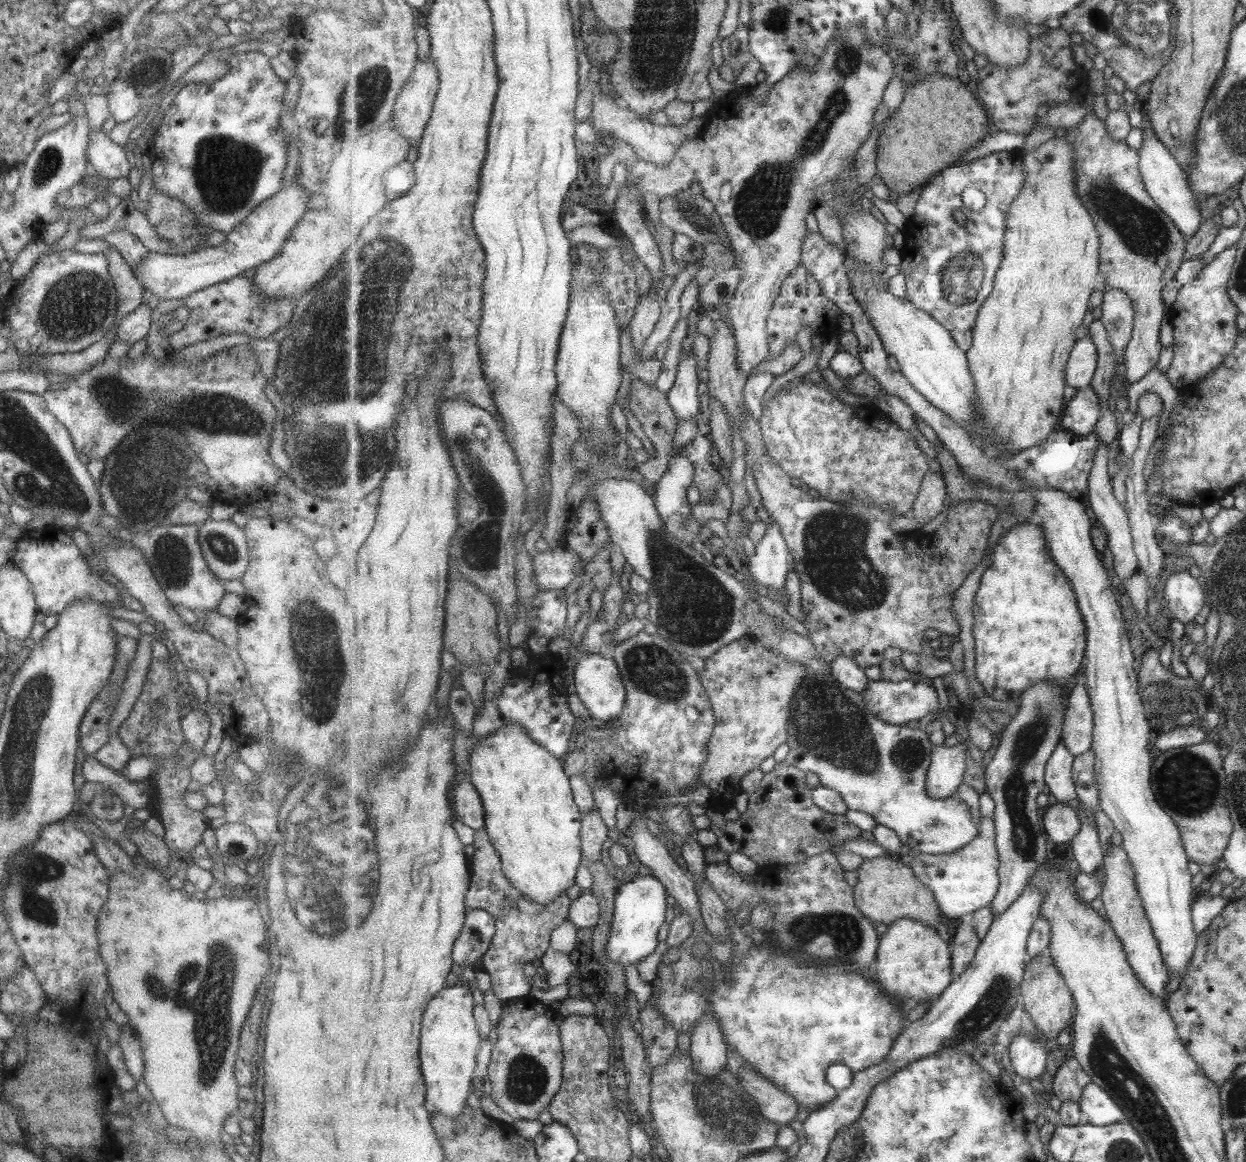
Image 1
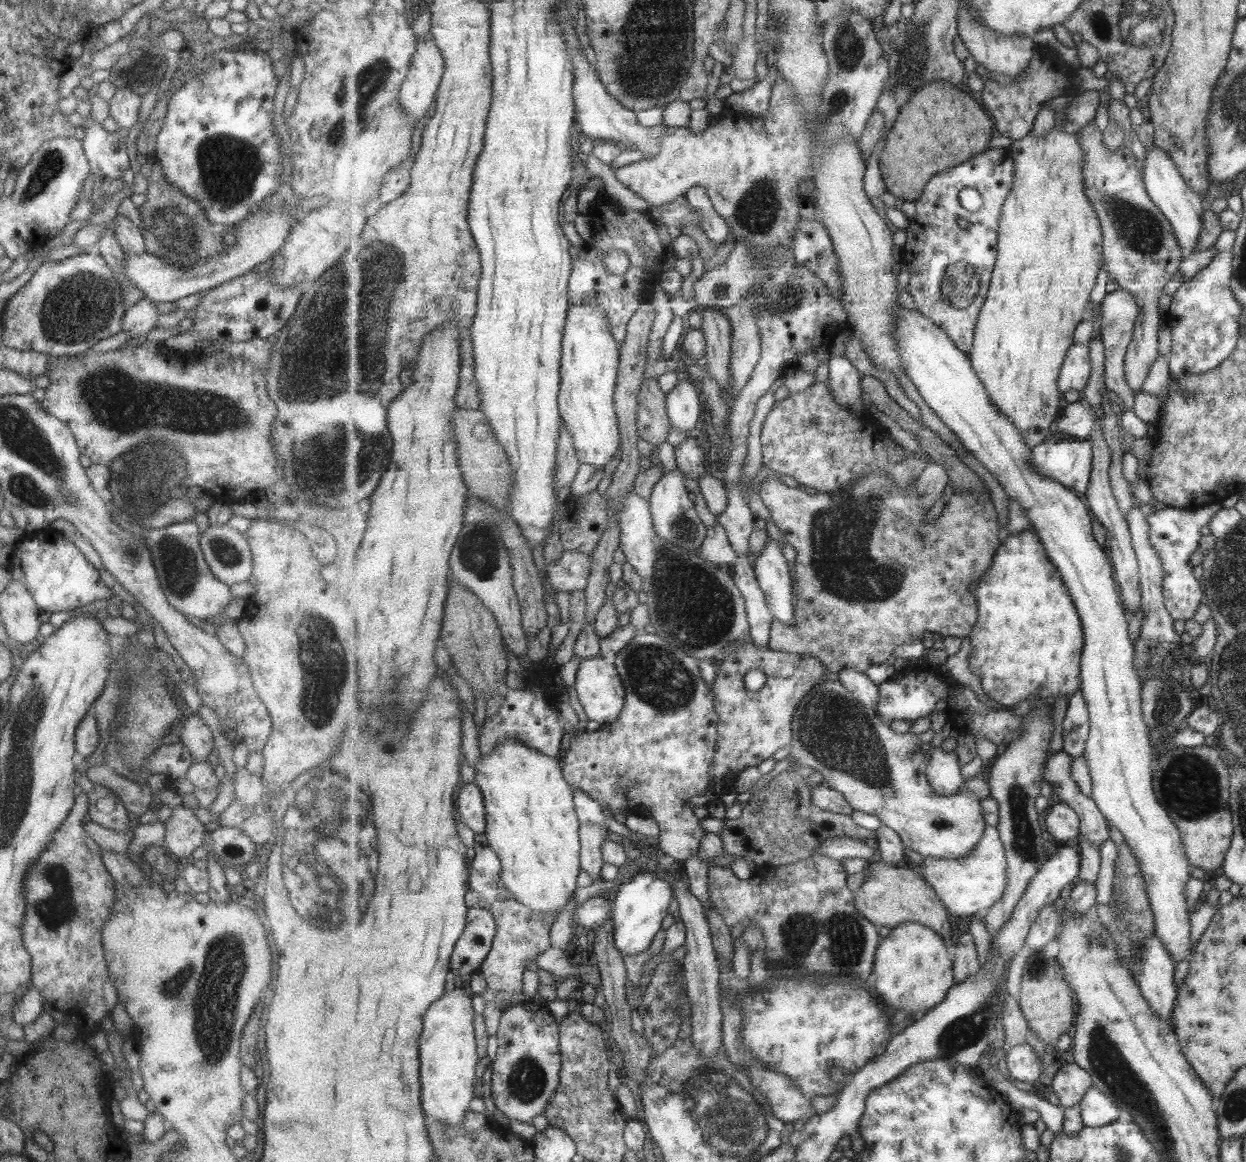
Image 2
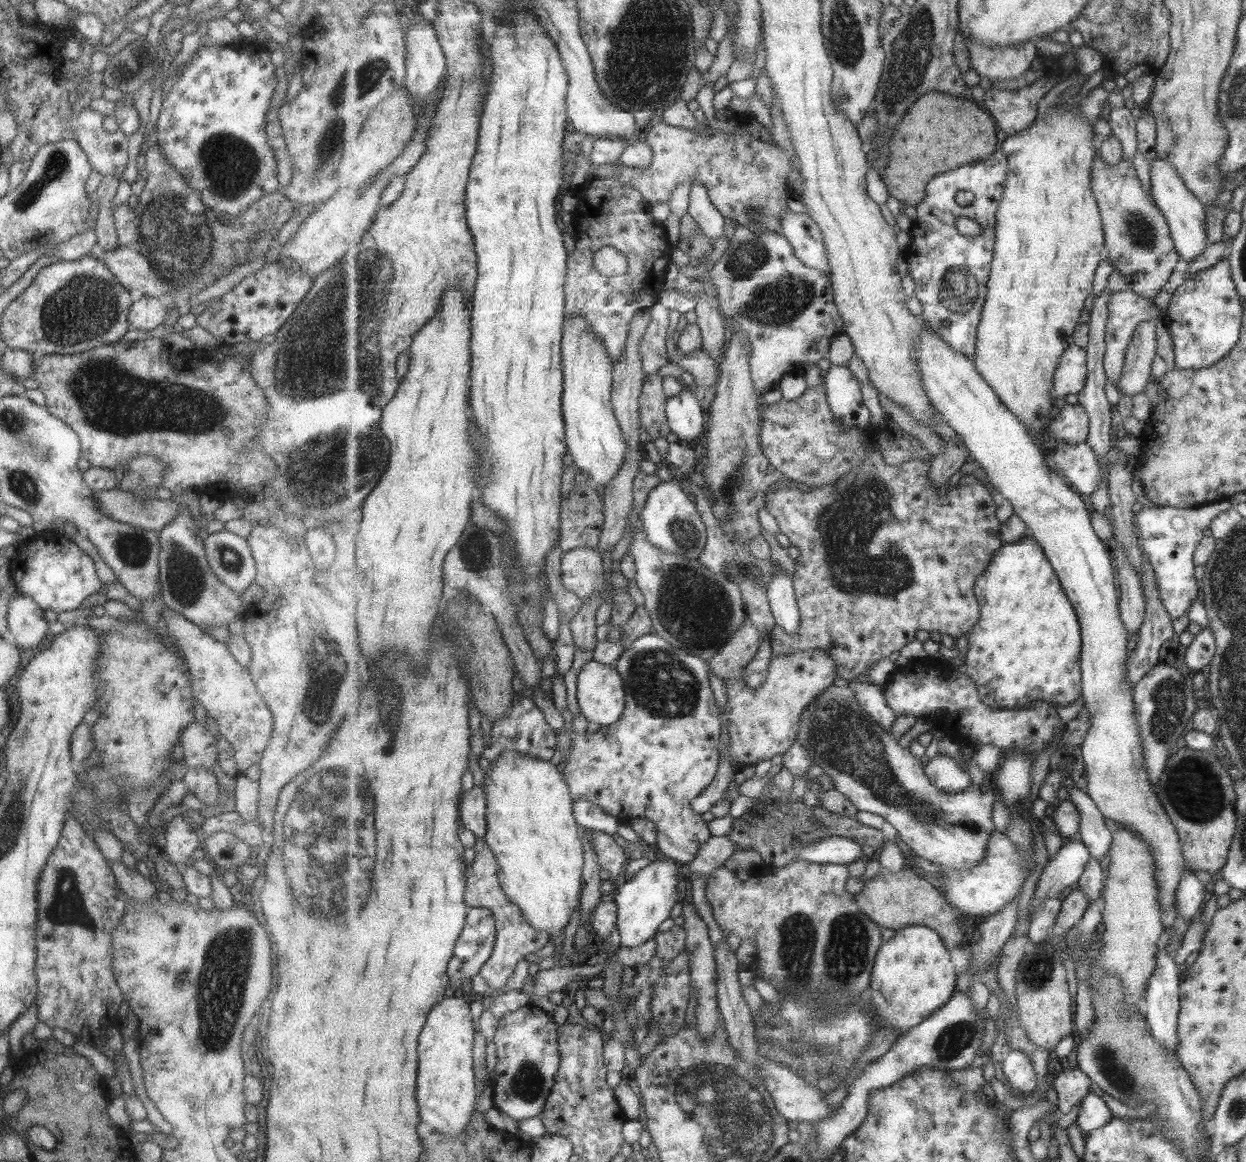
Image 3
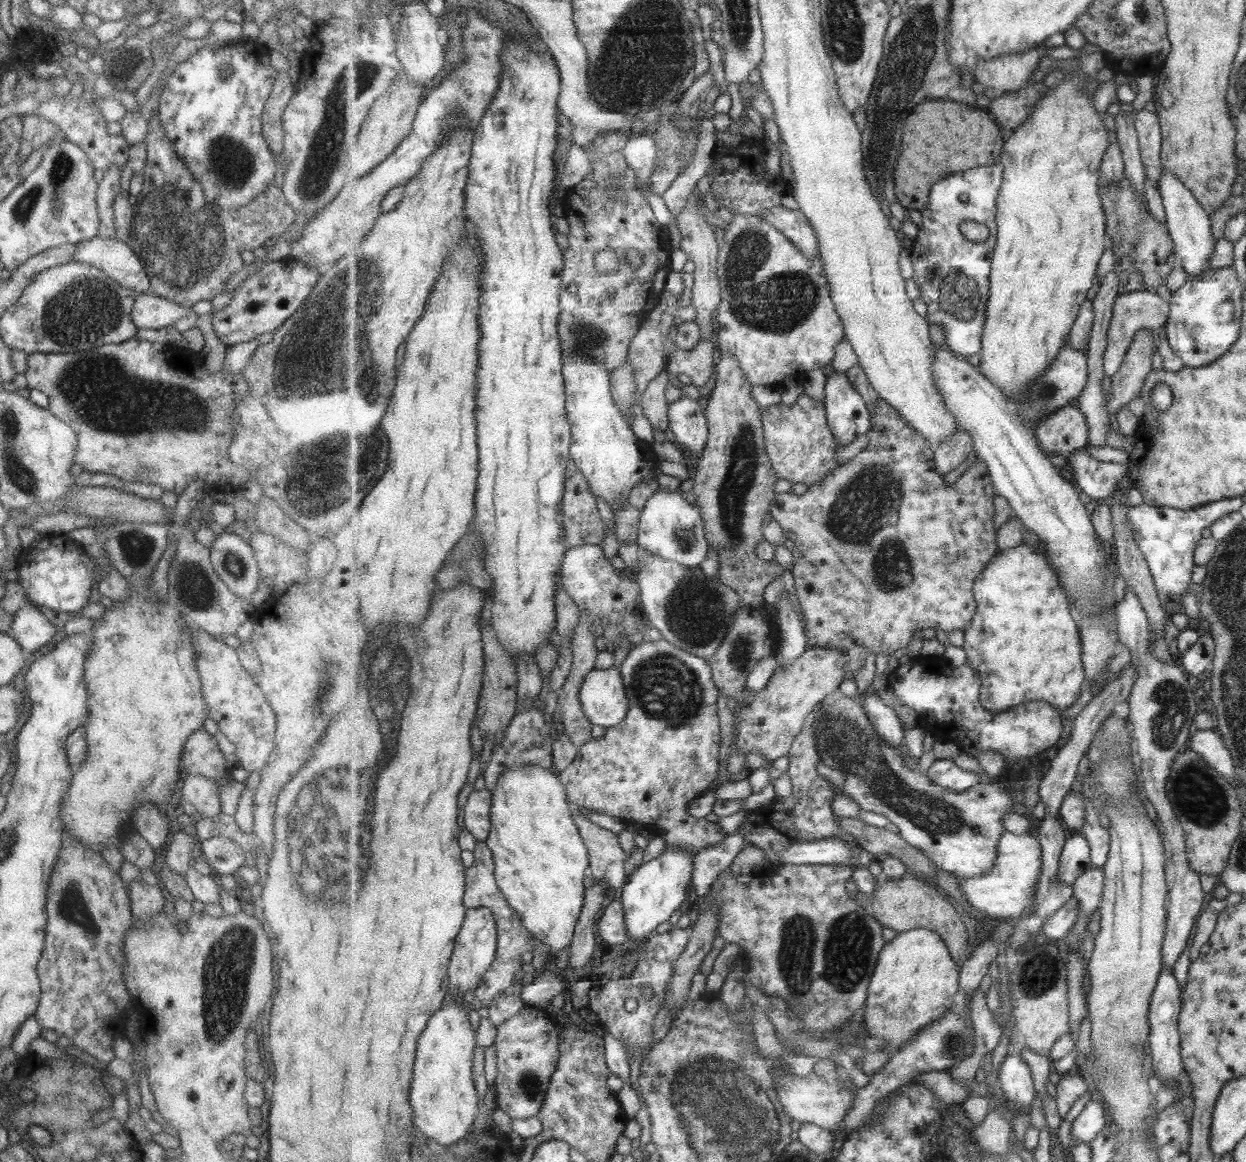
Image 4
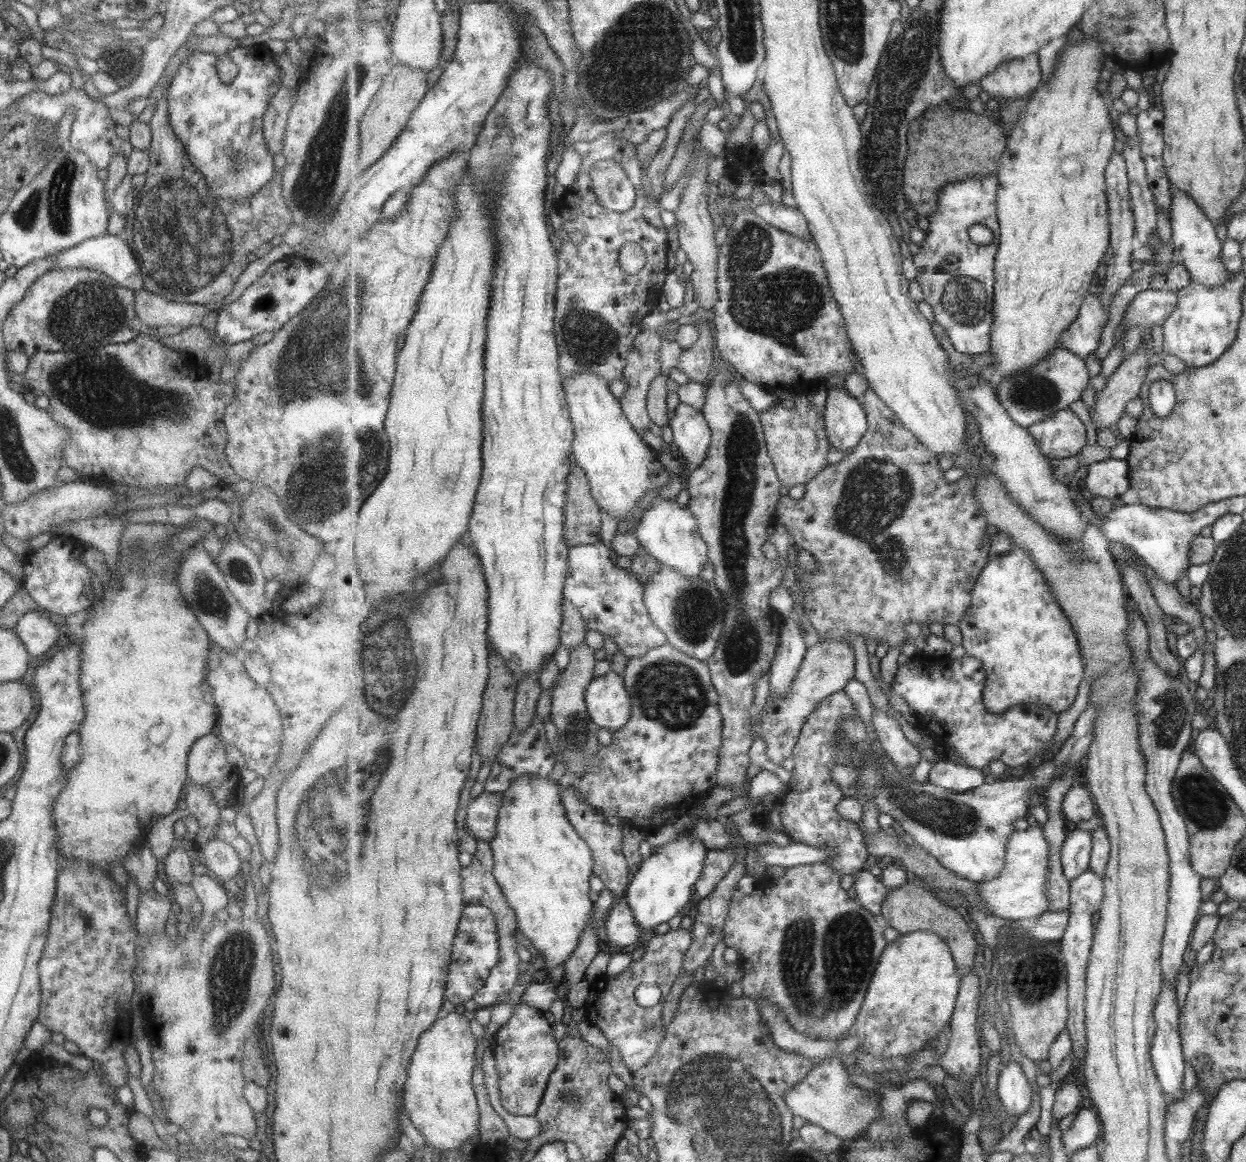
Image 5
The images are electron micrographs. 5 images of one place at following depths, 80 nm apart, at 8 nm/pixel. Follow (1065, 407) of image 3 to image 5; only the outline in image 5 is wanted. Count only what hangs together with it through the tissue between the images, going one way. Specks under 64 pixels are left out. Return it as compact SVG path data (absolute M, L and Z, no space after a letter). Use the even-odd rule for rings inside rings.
M1065 409L1028 428L1051 459L1077 456L1087 444L1087 428L1073 410Z

